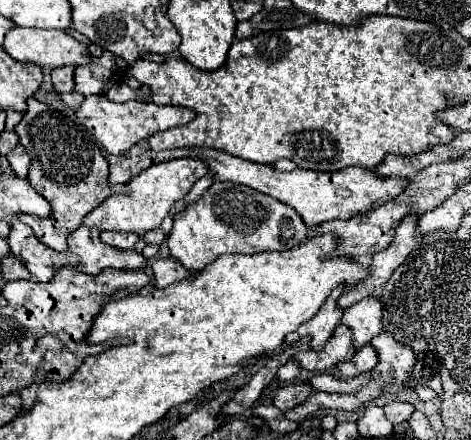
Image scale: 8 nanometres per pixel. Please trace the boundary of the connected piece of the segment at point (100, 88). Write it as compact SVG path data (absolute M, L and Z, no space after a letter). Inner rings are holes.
M102 53L100 59L92 59L86 67L76 67L74 75L74 91L88 95L102 95L108 91L116 81L122 79L124 71L128 69L124 59L118 59L112 53Z

